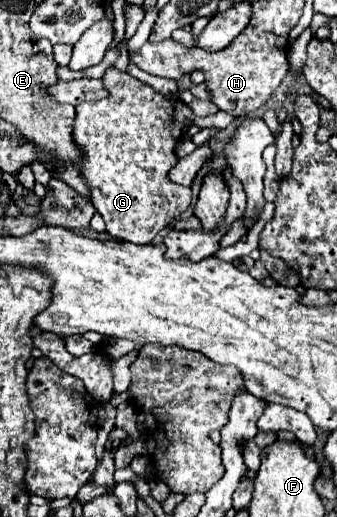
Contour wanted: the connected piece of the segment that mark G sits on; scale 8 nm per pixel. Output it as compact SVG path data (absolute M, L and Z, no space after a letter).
M115 67L105 73L103 85L109 91L107 99L77 105L73 139L81 149L79 173L89 187L97 213L105 219L107 233L135 245L147 245L161 229L179 219L191 203L191 187L167 181L169 169L177 163L175 145L183 135L183 127L195 123L225 129L233 117L223 111L203 119L195 117L179 99L169 101Z

